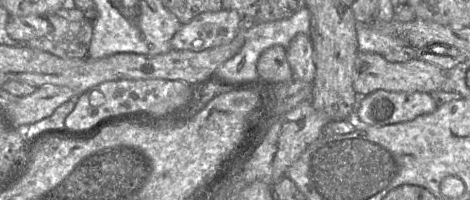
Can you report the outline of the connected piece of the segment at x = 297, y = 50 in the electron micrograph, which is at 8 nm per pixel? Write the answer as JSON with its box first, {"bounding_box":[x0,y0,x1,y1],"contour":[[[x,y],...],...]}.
{"bounding_box":[286,34,316,83],"contour":[[[297,34],[286,48],[287,61],[292,69],[294,78],[306,83],[313,83],[316,66],[314,47],[307,34]]]}

